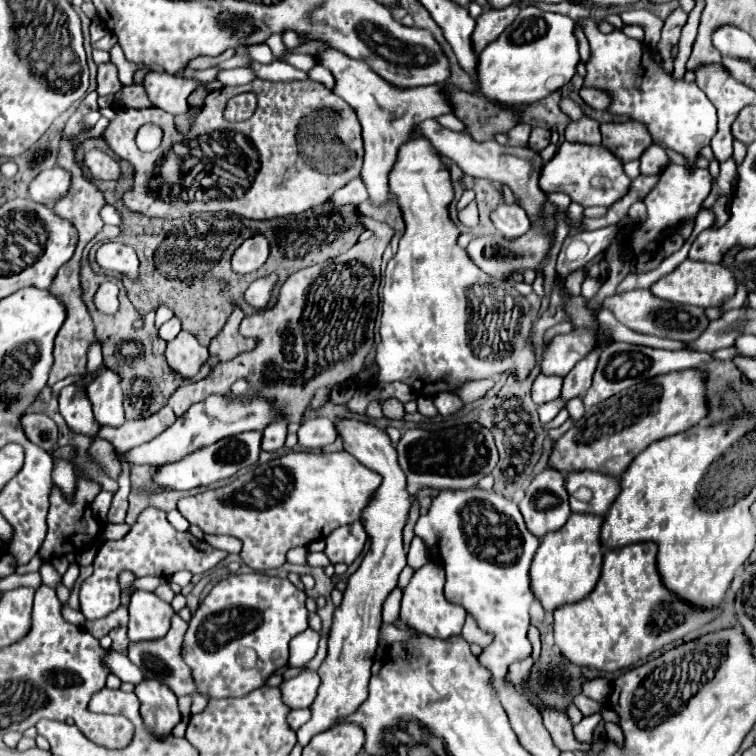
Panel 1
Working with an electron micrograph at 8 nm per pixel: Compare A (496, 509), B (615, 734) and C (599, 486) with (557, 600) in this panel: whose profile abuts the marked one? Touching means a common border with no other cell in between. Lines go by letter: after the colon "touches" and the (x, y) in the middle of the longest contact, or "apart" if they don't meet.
A: touches (529, 568)
B: apart
C: touches (588, 514)

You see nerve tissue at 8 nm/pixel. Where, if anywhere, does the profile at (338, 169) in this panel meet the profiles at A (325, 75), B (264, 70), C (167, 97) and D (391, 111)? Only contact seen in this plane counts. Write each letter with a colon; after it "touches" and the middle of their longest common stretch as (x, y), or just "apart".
A: touches (321, 83)
B: touches (280, 81)
C: touches (164, 110)
D: touches (361, 136)

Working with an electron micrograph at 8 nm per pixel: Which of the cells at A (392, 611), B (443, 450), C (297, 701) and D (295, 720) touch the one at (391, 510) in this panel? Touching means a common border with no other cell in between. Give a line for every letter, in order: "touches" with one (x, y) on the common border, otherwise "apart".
A: touches (384, 601)
B: touches (403, 473)
C: touches (317, 689)
D: touches (306, 721)

